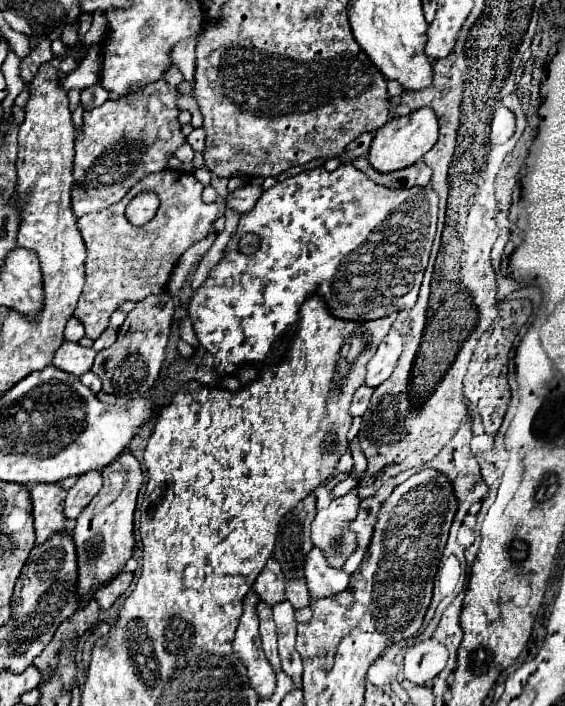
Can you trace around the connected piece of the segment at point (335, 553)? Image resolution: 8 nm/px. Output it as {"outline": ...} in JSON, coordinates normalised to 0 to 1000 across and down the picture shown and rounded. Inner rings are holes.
{"outline":[[[630,688],[616,700],[588,708],[581,720],[563,722],[552,737],[552,768],[577,785],[581,799],[591,805],[602,805],[630,776],[630,759],[609,745],[609,739],[630,731],[634,711]]]}

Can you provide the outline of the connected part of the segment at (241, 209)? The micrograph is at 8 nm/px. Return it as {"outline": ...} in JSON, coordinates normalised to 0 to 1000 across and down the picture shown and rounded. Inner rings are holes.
{"outline":[[[432,263],[432,266],[418,266],[411,269],[404,278],[400,278],[400,295],[421,300],[425,306],[442,300],[453,289],[453,283],[460,280],[464,275],[464,266],[460,263]]]}

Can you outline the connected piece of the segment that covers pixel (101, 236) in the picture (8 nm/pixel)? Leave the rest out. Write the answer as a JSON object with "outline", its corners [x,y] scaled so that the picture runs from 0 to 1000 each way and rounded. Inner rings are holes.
{"outline":[[[301,241],[255,249],[219,283],[138,309],[138,326],[152,346],[152,402],[135,431],[131,448],[149,459],[152,476],[170,479],[191,465],[191,453],[205,433],[219,425],[255,425],[265,416],[294,414],[297,397],[315,365],[358,337],[382,331],[379,314],[386,309],[382,289],[358,286],[358,261],[343,246]],[[251,272],[273,272],[283,280],[276,306],[255,317],[237,320],[223,309],[223,292],[230,283]]]}

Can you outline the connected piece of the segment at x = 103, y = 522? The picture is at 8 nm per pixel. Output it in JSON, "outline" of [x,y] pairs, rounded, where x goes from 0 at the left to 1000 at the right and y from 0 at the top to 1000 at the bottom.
{"outline":[[[212,643],[191,663],[181,666],[184,688],[163,705],[163,711],[145,720],[135,734],[135,748],[127,751],[127,762],[138,782],[138,836],[156,839],[163,830],[188,827],[198,816],[216,810],[219,796],[234,788],[237,773],[237,720],[241,703],[251,688],[251,663],[248,654],[230,643]]]}

